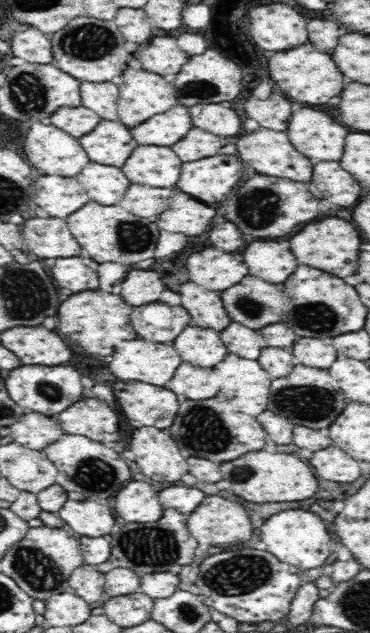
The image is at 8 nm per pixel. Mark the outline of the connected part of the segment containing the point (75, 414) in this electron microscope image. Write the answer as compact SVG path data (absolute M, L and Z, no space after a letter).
M98 398L80 399L57 414L55 418L62 427L62 432L71 435L82 435L100 442L116 442L120 440L118 416L121 414L110 408L108 402L100 402Z

